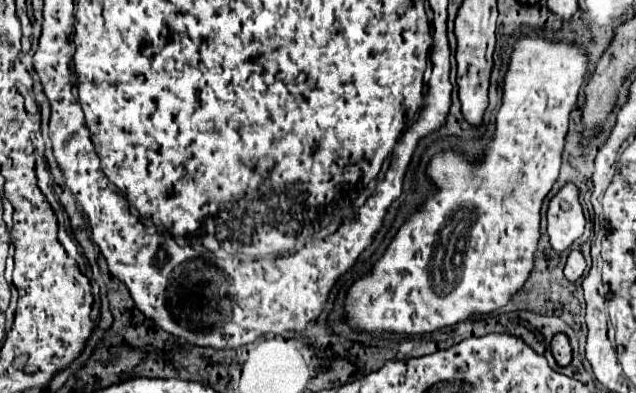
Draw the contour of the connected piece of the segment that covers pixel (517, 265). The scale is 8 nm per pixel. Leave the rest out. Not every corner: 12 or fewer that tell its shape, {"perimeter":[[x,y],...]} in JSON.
{"perimeter":[[517,41],[485,161],[347,291],[353,327],[429,333],[523,287],[583,49]]}

